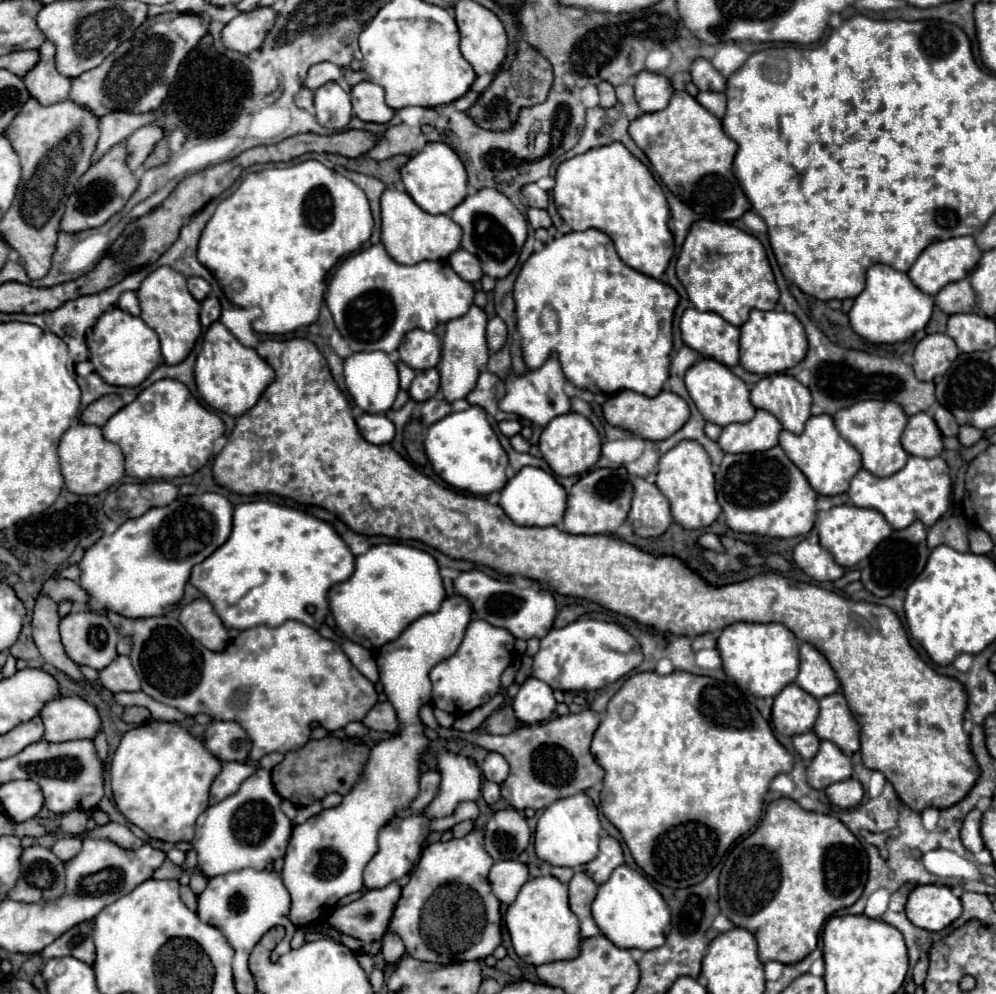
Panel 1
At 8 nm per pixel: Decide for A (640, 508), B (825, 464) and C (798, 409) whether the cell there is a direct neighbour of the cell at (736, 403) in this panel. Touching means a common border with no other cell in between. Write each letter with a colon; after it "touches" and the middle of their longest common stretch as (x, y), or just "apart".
A: apart
B: apart
C: touches (752, 402)

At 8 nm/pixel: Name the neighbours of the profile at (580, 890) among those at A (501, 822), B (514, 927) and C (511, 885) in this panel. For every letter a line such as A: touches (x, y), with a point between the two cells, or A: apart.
A: apart
B: touches (574, 913)
C: apart

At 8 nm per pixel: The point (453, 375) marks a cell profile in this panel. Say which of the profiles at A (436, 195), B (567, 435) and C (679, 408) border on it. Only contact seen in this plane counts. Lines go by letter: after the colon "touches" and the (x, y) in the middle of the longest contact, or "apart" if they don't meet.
A: apart
B: apart
C: apart

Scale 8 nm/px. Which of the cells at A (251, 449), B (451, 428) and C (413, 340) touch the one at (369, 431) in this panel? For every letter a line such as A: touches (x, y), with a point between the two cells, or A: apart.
A: touches (364, 437)
B: apart
C: apart

